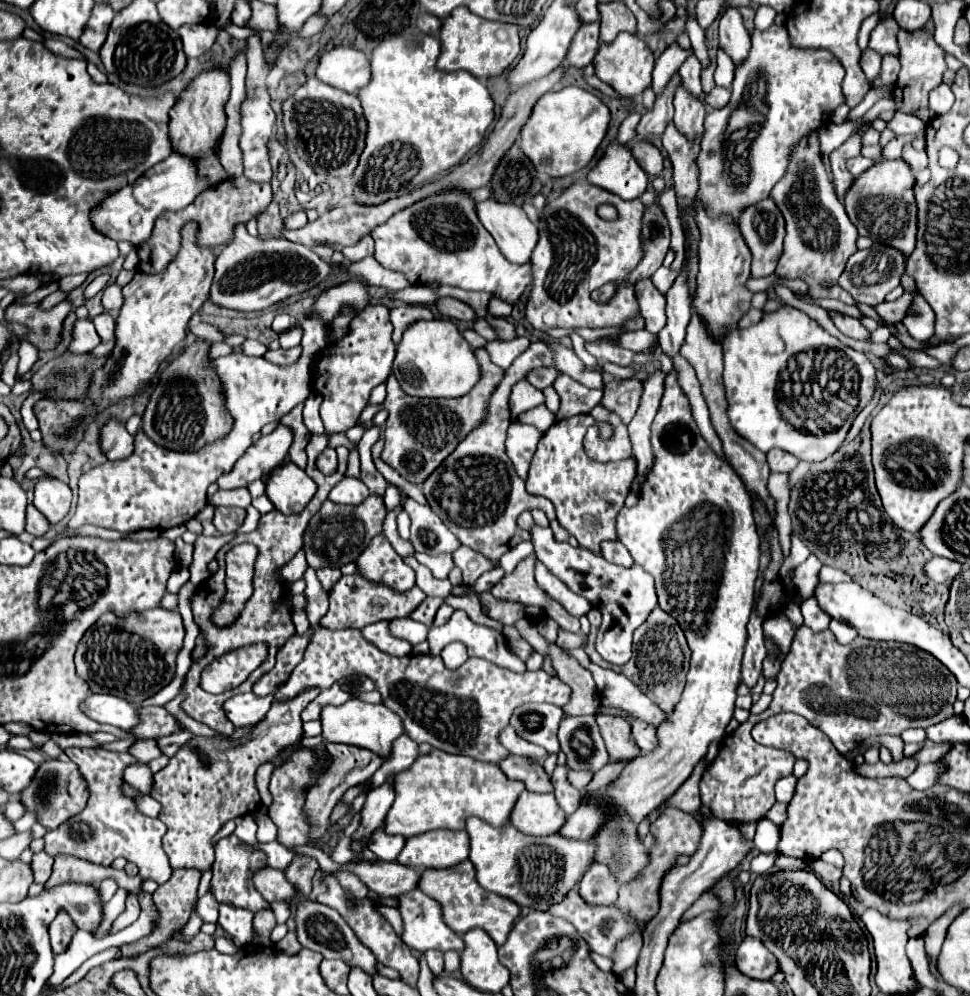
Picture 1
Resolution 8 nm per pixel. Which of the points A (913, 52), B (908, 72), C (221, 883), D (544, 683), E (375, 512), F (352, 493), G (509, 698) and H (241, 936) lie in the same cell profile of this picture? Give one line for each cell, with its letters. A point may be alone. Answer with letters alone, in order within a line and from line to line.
A B
C
D G
E
F
H

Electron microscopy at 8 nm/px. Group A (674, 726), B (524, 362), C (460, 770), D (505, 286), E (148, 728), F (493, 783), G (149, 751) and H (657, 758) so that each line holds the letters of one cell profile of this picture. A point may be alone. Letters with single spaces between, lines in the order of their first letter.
A H
B
C F
D
E
G

